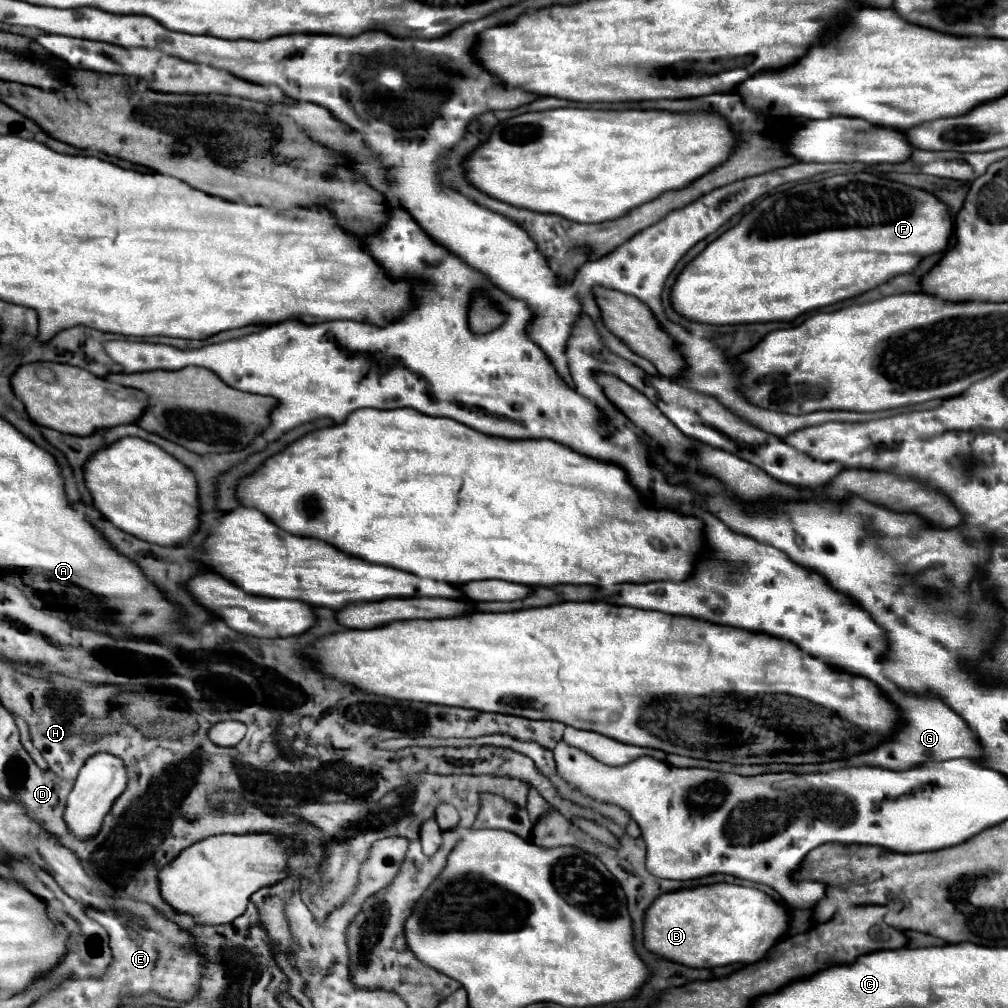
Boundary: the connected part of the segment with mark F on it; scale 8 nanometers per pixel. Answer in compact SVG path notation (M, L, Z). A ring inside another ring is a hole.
M870 173L806 181L788 189L786 195L770 193L762 197L734 227L708 243L676 277L670 289L670 303L678 315L694 323L736 325L792 321L802 313L856 297L894 275L912 271L924 255L944 251L950 235L952 219L946 205L924 189L914 189Z

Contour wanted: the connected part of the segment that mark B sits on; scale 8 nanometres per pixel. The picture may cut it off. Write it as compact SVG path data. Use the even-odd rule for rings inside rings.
M728 883L662 893L644 913L644 947L668 961L696 969L756 963L788 929L784 911L764 891Z

